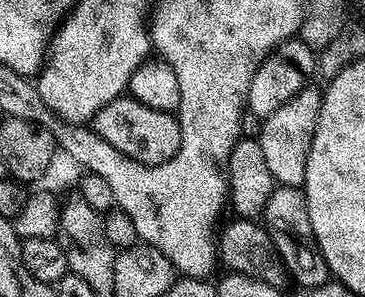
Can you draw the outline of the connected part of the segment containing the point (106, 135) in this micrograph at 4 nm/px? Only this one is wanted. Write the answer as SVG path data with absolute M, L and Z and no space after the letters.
M130 96L114 98L105 108L94 111L90 129L108 144L113 144L125 157L146 166L165 164L179 151L179 120L174 113L165 110L148 110Z

